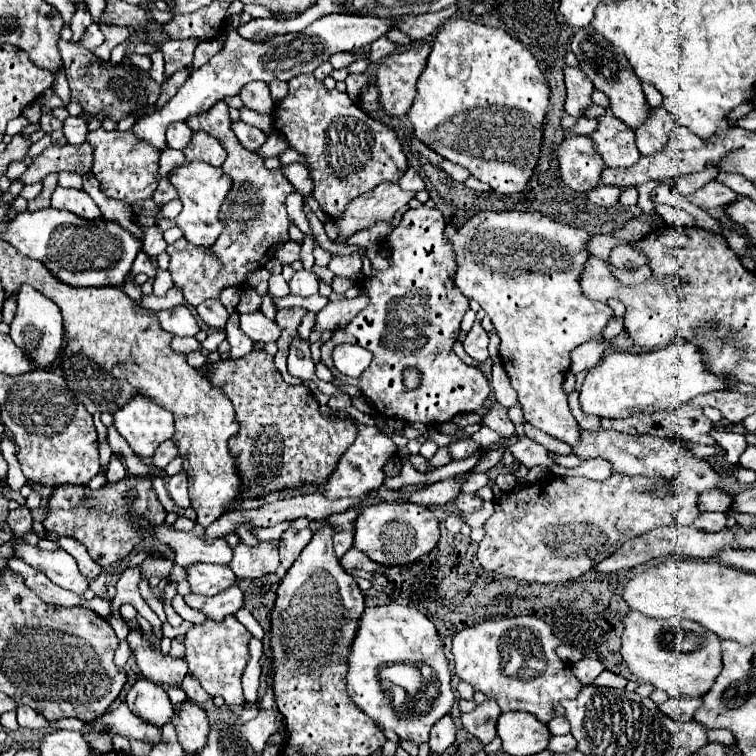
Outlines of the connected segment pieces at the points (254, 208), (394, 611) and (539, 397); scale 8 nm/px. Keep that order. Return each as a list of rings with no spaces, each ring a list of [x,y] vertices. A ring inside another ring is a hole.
[[[222,100],[216,102],[216,106],[212,106],[208,112],[190,116],[186,124],[192,130],[204,130],[220,140],[220,144],[228,152],[222,170],[232,178],[232,188],[220,208],[224,232],[212,248],[212,254],[180,242],[174,242],[166,248],[170,256],[168,270],[172,274],[172,280],[178,288],[182,288],[184,300],[196,308],[208,298],[220,298],[220,292],[224,288],[242,288],[250,272],[264,268],[266,262],[272,260],[272,256],[268,254],[270,248],[288,242],[290,220],[286,214],[286,196],[294,192],[294,186],[282,176],[280,170],[268,170],[264,166],[264,158],[260,158],[256,152],[246,152],[246,148],[240,146],[230,128],[232,122],[228,118],[228,106]]]
[[[386,604],[386,606],[368,606],[358,620],[358,632],[352,640],[350,646],[350,656],[348,656],[348,672],[346,672],[346,688],[350,700],[366,712],[376,726],[386,728],[396,732],[402,740],[412,740],[416,744],[428,742],[428,732],[430,726],[442,718],[444,714],[450,712],[454,694],[450,690],[450,668],[448,668],[448,658],[444,652],[444,642],[430,618],[426,618],[420,610],[414,606],[400,606],[400,604]],[[394,662],[406,662],[406,664],[428,664],[436,678],[438,678],[438,696],[432,702],[432,706],[426,710],[424,716],[414,716],[414,718],[402,718],[392,702],[388,702],[388,696],[382,692],[382,684],[378,678],[378,672],[386,664]]]
[[[480,212],[476,214],[474,218],[470,218],[458,232],[454,238],[450,238],[450,244],[452,248],[456,250],[456,262],[458,262],[458,272],[456,272],[456,284],[458,288],[462,290],[462,294],[470,300],[476,300],[482,310],[488,314],[488,318],[492,320],[498,336],[500,336],[500,360],[502,360],[502,366],[510,378],[510,384],[512,388],[518,392],[518,400],[520,400],[520,406],[522,406],[522,412],[524,412],[524,418],[540,428],[542,432],[558,438],[558,440],[564,440],[564,442],[578,442],[578,422],[574,420],[570,408],[568,408],[568,394],[562,390],[562,382],[566,378],[566,372],[570,368],[570,352],[584,344],[584,342],[590,342],[594,338],[600,338],[602,336],[602,330],[606,328],[608,320],[612,318],[612,308],[604,302],[598,302],[598,300],[590,300],[582,294],[582,288],[580,288],[580,278],[582,278],[582,272],[584,272],[584,266],[586,266],[586,260],[592,256],[588,252],[588,242],[590,242],[590,234],[586,230],[578,230],[578,228],[572,228],[572,226],[564,226],[564,224],[558,224],[538,212]]]

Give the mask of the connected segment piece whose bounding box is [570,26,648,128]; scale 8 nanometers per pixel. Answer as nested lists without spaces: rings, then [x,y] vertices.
[[[590,26],[574,32],[574,36],[570,38],[570,48],[576,54],[576,60],[578,60],[580,68],[584,70],[584,74],[588,74],[590,80],[594,82],[596,90],[604,92],[610,98],[614,116],[620,118],[630,128],[638,126],[638,122],[642,122],[642,118],[646,118],[648,104],[646,104],[638,76],[634,74],[634,70],[630,70],[630,64],[626,62],[626,54],[622,54],[622,50],[618,50],[618,46],[612,46],[602,34],[598,34]]]

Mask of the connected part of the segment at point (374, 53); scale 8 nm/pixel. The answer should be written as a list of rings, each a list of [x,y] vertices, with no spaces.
[[[386,37],[379,38],[372,42],[370,55],[368,60],[370,63],[376,63],[381,61],[386,56],[389,56],[397,51],[397,43],[390,41]]]

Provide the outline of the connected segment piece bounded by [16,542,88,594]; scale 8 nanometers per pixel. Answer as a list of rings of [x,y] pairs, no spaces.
[[[16,542],[16,556],[20,556],[26,564],[36,568],[38,572],[44,572],[54,584],[72,590],[76,594],[82,594],[88,590],[88,580],[80,574],[74,558],[66,554],[64,550],[38,550],[36,546]]]

